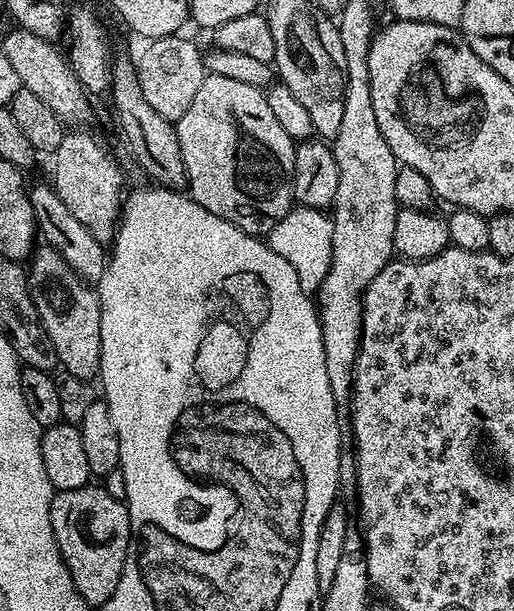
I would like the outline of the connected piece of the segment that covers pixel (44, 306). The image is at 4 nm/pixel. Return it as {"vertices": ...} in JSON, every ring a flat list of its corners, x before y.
{"vertices":[[45,243,35,248,25,276,39,323,55,348,57,364,78,381,90,381,93,377,95,380,100,374,100,303,97,292,78,277,68,263,64,263,60,251]]}

